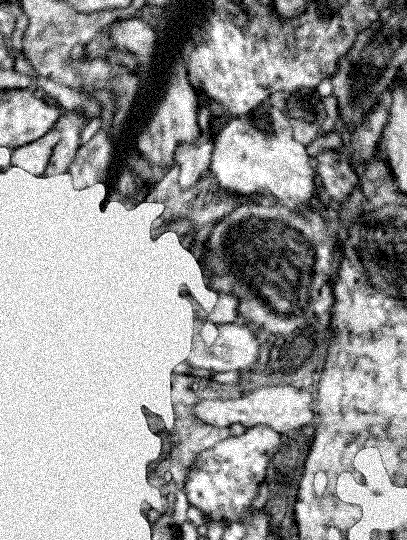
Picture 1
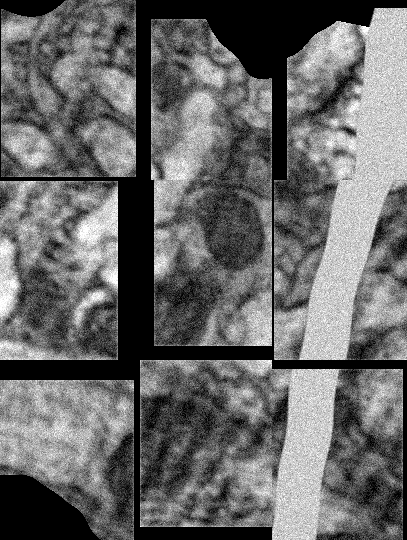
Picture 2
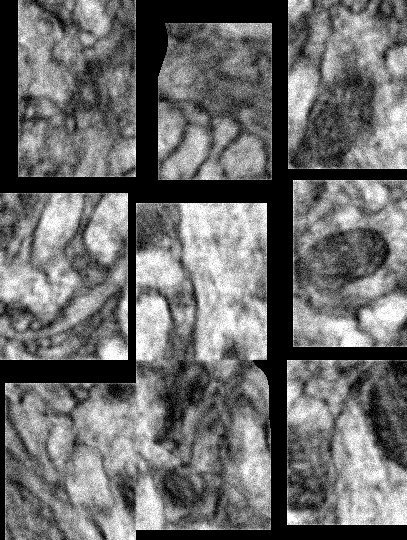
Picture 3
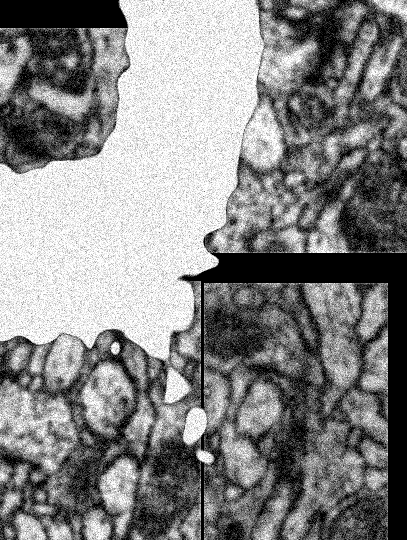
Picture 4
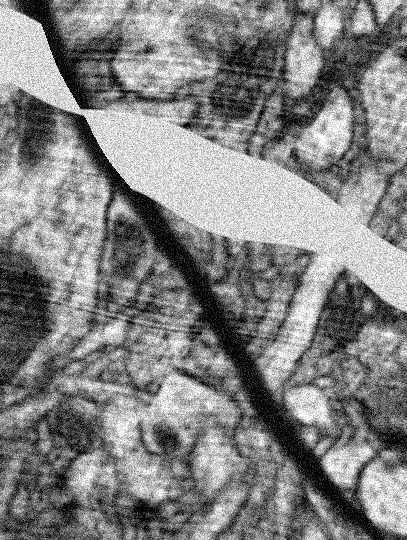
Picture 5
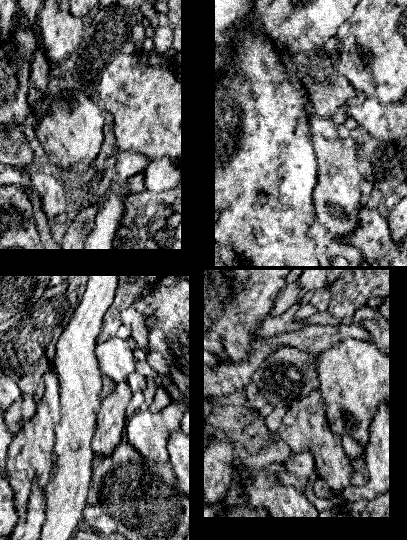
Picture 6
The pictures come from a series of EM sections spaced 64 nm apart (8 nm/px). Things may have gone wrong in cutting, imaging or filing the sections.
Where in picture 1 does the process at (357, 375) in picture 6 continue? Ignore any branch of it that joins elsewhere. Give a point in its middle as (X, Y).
(258, 154)

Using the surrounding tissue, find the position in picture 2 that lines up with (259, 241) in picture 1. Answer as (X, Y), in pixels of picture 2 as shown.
(190, 306)

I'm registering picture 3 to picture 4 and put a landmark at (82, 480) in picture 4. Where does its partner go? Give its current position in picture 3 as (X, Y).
(92, 318)

